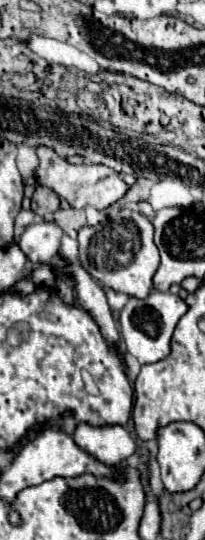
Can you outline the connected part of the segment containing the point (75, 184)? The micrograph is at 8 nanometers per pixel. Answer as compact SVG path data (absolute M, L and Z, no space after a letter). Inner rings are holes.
M40 146L36 152L40 156L40 166L36 170L38 184L52 188L58 196L66 198L72 208L94 206L96 210L104 210L116 204L128 192L128 184L120 178L120 174L104 164L68 164L64 158L60 158L54 150L48 150L46 146Z

